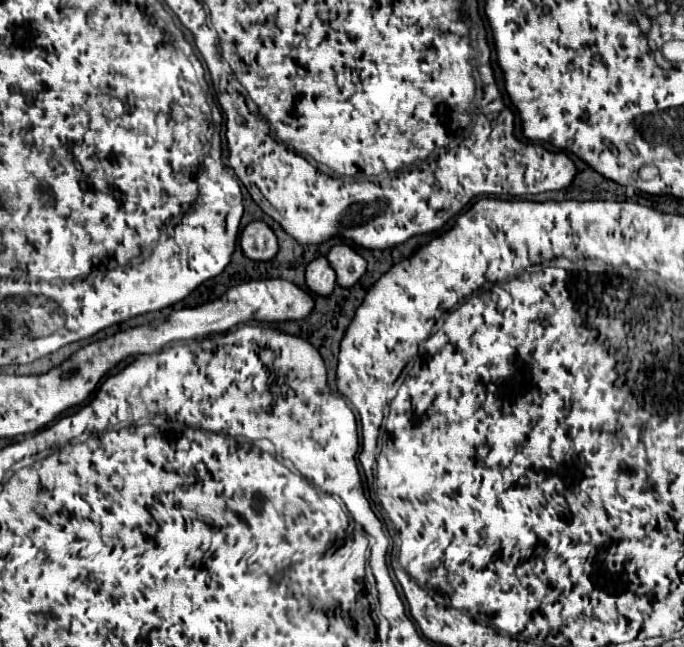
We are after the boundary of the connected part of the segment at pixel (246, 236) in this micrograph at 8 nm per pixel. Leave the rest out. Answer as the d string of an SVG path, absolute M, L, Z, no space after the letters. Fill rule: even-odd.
M252 221L240 233L240 249L252 261L270 261L278 253L278 241L264 221Z

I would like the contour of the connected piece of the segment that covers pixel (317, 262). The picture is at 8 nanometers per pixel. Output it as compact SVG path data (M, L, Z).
M318 257L306 267L306 287L310 293L320 297L332 295L336 287L336 273L330 269L326 257Z

